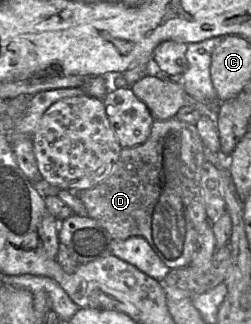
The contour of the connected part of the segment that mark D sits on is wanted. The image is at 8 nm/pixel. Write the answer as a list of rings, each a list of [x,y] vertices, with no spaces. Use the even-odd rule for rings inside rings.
[[[176,117],[166,121],[155,120],[149,138],[143,144],[123,148],[109,177],[92,188],[80,190],[78,196],[88,217],[99,222],[114,240],[143,237],[170,269],[188,267],[198,249],[199,237],[211,225],[201,190],[205,162],[205,147],[196,125],[182,122]]]

